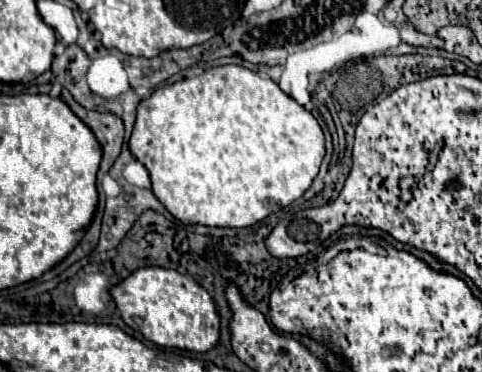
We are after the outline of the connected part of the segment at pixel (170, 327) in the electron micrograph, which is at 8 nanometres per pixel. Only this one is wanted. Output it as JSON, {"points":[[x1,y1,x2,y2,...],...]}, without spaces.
{"points":[[138,268,120,284,112,286,110,294,126,326,158,346,208,352,220,338,220,318,212,296,196,280,176,270]]}

